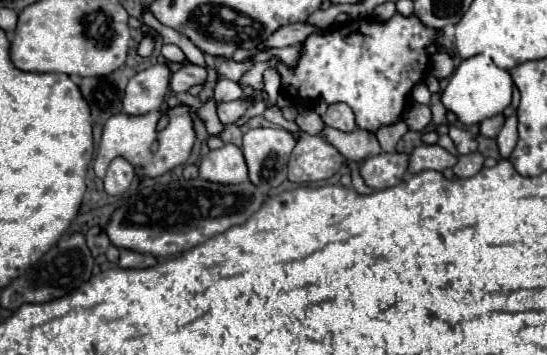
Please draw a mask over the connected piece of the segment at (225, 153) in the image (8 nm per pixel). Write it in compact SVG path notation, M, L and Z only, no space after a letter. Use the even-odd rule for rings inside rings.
M225 144L223 148L211 150L199 166L201 178L219 184L241 184L249 178L245 156L239 146Z

